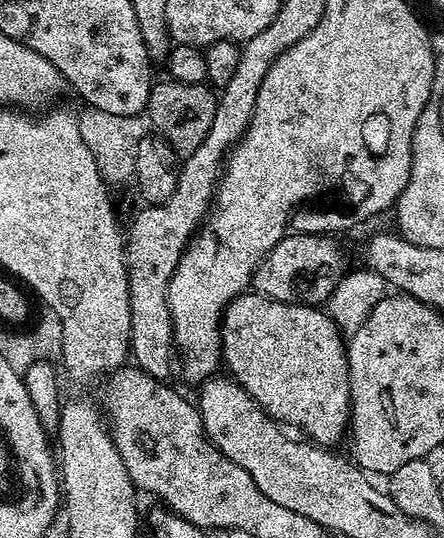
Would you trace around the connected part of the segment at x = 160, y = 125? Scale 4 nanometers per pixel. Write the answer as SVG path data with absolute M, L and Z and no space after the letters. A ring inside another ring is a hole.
M172 78L154 83L149 91L147 117L154 124L156 135L162 136L173 148L178 158L195 154L207 138L207 130L211 130L211 122L215 122L215 110L219 96L208 83L188 84Z

